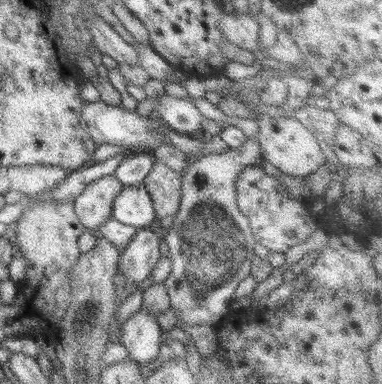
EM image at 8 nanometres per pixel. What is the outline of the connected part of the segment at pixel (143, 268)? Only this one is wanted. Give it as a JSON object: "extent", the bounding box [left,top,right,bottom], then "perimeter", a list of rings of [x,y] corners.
{"extent":[118,227,162,288],"perimeter":[[[149,227],[141,228],[136,231],[133,240],[123,250],[123,254],[118,260],[118,272],[126,280],[136,284],[137,288],[151,274],[162,257],[159,249],[161,240]]]}

